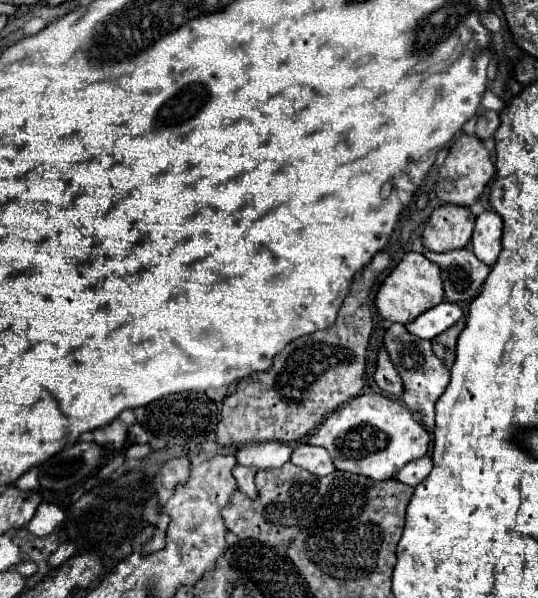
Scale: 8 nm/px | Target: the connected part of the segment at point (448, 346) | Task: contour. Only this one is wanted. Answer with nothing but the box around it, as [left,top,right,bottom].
[433,318,465,366]

